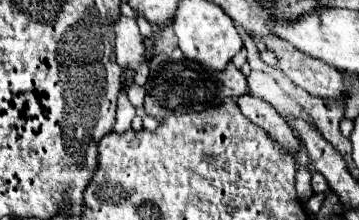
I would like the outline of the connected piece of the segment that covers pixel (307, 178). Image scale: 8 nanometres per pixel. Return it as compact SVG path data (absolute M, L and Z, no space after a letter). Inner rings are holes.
M299 166L296 173L295 188L300 202L311 198L311 194L313 194L313 190L311 190L311 172L309 172L307 166Z

